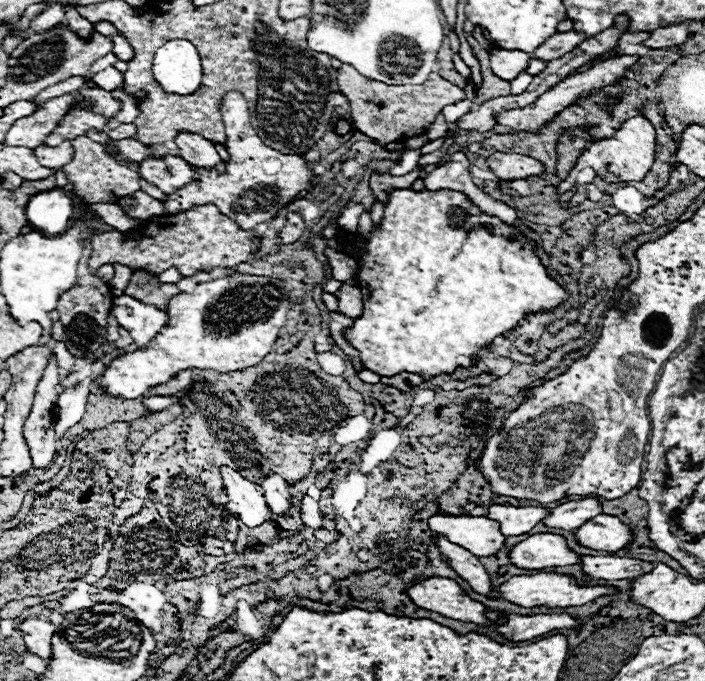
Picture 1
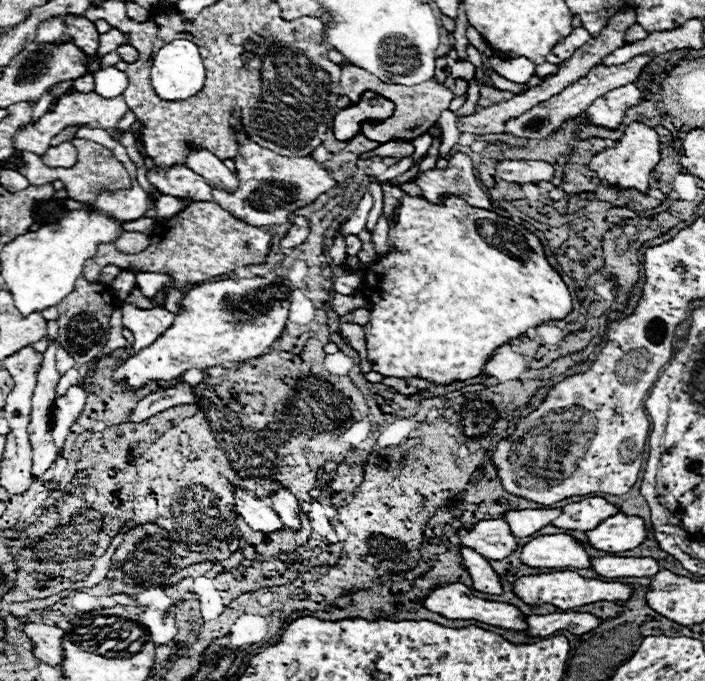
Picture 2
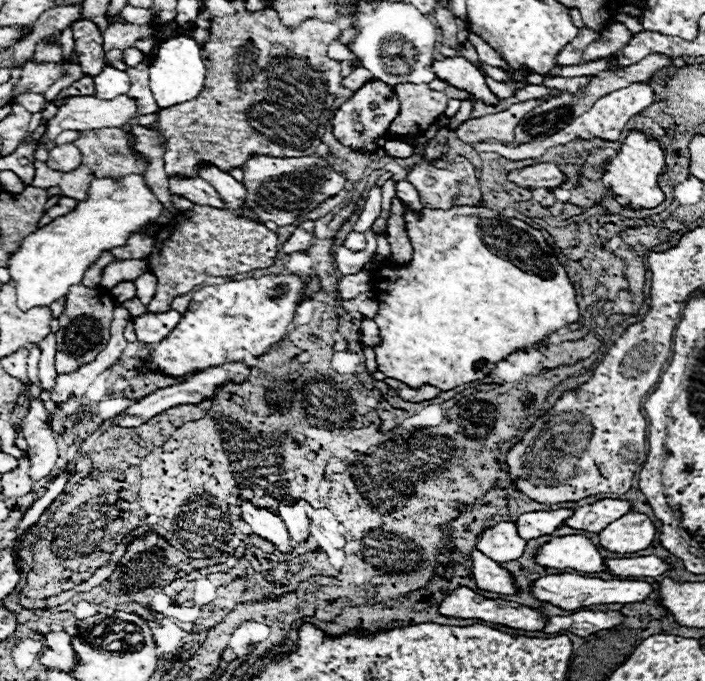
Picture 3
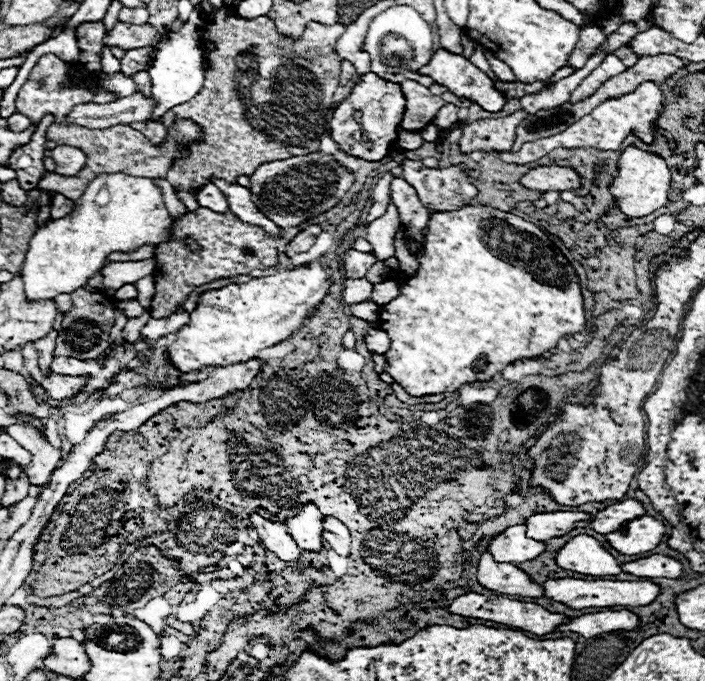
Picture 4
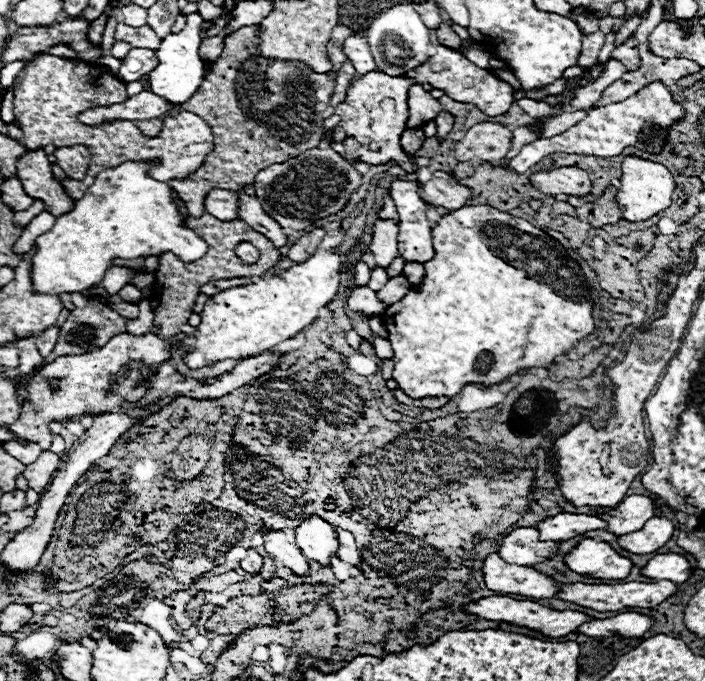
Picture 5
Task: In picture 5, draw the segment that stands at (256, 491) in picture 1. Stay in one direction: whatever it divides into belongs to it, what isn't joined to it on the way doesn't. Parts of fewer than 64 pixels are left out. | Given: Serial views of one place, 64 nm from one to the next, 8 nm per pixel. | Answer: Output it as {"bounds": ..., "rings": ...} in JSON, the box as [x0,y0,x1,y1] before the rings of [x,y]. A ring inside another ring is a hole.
{"bounds":[264,530,310,576],"rings":[[[276,530],[276,532],[266,532],[264,534],[264,548],[266,552],[278,560],[284,568],[288,568],[296,576],[310,576],[310,566],[308,560],[304,558],[294,532],[292,530]]]}

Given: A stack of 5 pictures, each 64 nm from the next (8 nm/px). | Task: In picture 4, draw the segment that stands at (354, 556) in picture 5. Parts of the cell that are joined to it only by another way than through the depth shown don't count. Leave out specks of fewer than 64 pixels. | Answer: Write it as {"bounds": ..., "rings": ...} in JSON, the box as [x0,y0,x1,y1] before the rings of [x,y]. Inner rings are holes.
{"bounds":[322,516,350,556],"rings":[[[323,516],[324,532],[322,538],[327,540],[332,550],[340,556],[350,556],[350,530],[338,519],[332,516]]]}

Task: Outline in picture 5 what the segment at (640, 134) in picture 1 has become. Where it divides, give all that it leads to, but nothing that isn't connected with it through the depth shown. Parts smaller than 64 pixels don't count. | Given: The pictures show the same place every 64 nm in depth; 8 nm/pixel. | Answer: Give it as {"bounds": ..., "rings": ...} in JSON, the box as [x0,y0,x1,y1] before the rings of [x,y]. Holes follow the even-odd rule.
{"bounds":[616,156,676,222],"rings":[[[630,156],[622,164],[622,180],[620,180],[616,200],[618,200],[618,206],[626,220],[644,222],[644,220],[652,218],[654,214],[670,208],[674,188],[676,188],[676,182],[664,164],[656,164],[656,162],[648,162],[648,160]]]}

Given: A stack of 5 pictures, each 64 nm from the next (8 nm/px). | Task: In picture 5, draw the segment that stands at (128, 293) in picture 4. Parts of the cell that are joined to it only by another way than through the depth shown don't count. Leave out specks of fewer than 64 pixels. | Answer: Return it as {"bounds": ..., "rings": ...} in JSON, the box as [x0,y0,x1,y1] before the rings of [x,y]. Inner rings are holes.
{"bounds":[118,284,142,304],"rings":[[[126,284],[126,286],[118,292],[118,296],[120,296],[124,302],[130,302],[130,304],[138,304],[138,302],[142,300],[142,292],[140,292],[138,288],[132,288],[130,284]]]}

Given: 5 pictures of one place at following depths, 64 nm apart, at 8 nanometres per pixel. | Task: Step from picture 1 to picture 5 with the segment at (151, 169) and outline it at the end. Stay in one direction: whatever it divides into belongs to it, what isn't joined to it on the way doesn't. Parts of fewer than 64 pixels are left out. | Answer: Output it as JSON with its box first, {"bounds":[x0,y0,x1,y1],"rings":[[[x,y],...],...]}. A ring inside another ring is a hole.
{"bounds":[206,190,238,220],"rings":[[[214,190],[206,196],[206,208],[218,220],[236,220],[238,218],[238,194],[226,190]]]}

